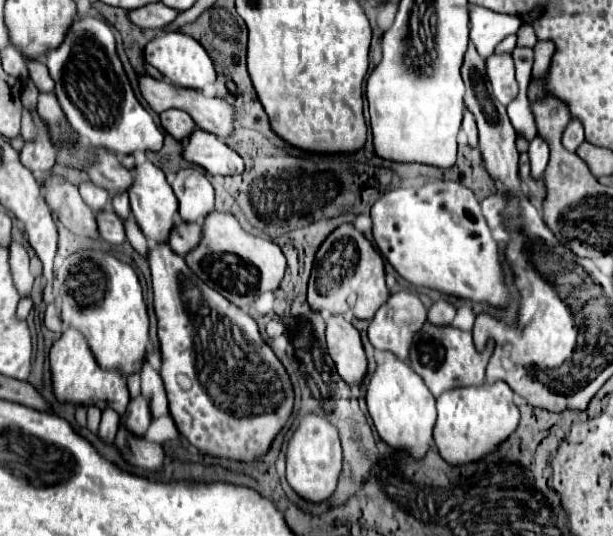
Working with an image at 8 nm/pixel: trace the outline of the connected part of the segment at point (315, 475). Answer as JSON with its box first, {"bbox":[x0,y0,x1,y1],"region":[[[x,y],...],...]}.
{"bbox":[287,415,341,503],"region":[[[325,415],[303,417],[287,451],[287,483],[305,501],[323,503],[335,493],[339,475],[341,475],[341,443],[335,427],[329,423]]]}

